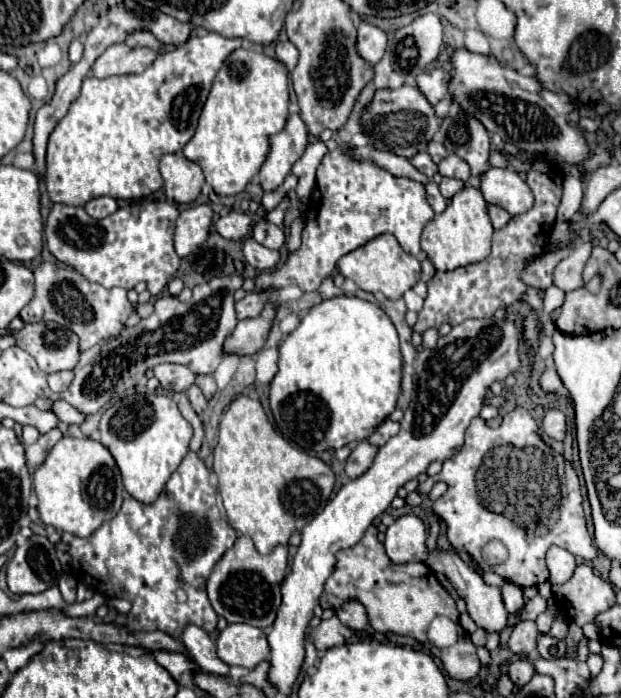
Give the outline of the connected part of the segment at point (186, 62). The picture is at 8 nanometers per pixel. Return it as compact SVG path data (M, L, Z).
M210 32L204 38L192 36L174 52L160 54L158 60L142 74L110 78L86 76L78 100L72 102L68 114L58 122L48 140L46 186L50 200L70 206L84 206L88 200L98 196L130 200L150 196L160 190L164 184L158 170L160 158L168 152L182 150L186 142L194 136L202 106L208 98L216 72L220 70L224 60L240 46L240 38L224 38L216 32Z

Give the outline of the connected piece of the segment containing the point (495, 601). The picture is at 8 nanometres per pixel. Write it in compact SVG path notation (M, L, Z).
M432 550L426 558L426 564L432 568L432 570L442 570L444 576L450 580L450 584L454 586L454 590L458 592L460 598L466 600L468 604L468 614L472 616L472 620L488 630L488 632L500 632L506 628L506 618L508 618L508 612L504 608L504 602L502 602L502 594L500 594L500 588L498 586L490 586L482 580L480 572L476 568L472 568L470 564L466 564L458 552L454 550Z

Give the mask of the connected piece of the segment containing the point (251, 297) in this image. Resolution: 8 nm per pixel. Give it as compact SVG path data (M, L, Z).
M268 290L262 294L256 292L248 292L242 300L236 302L236 318L244 320L244 318L254 318L262 312L266 302L276 302L278 300L278 290Z

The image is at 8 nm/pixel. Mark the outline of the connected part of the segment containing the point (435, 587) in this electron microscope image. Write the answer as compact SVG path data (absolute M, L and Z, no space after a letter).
M370 526L362 540L348 550L338 552L338 564L330 578L324 584L324 594L320 596L322 608L340 608L344 602L356 598L366 606L368 624L376 632L394 632L402 636L410 636L432 648L428 642L428 626L434 616L448 616L452 622L458 624L458 610L454 598L440 586L434 572L422 562L408 562L408 564L394 564L388 560L384 544L378 542L376 526Z

